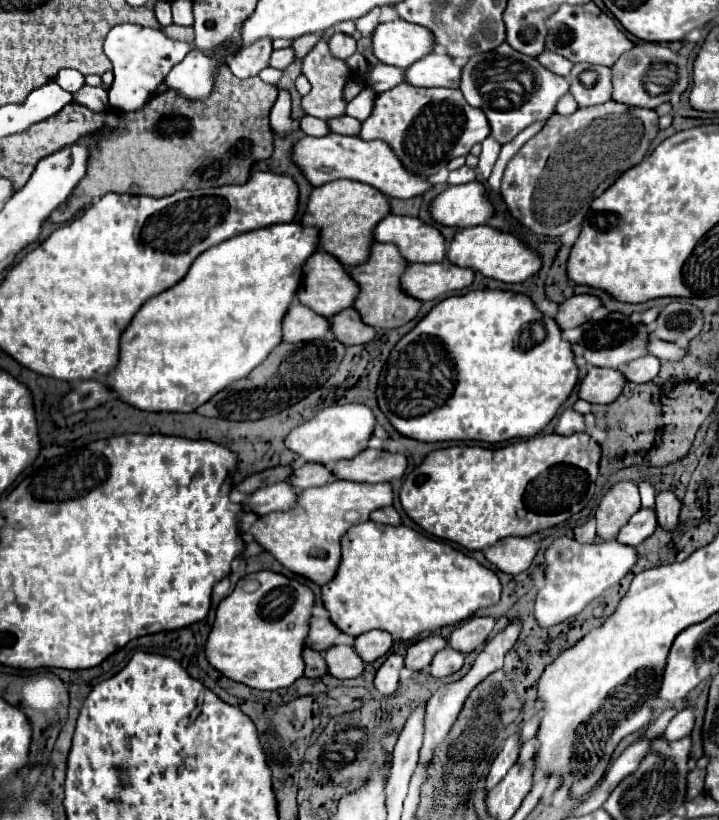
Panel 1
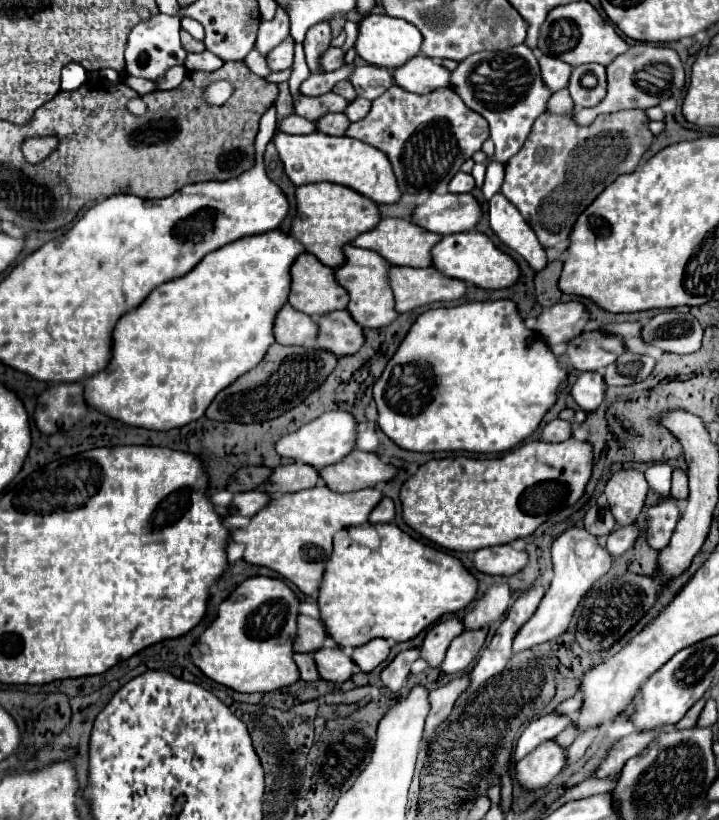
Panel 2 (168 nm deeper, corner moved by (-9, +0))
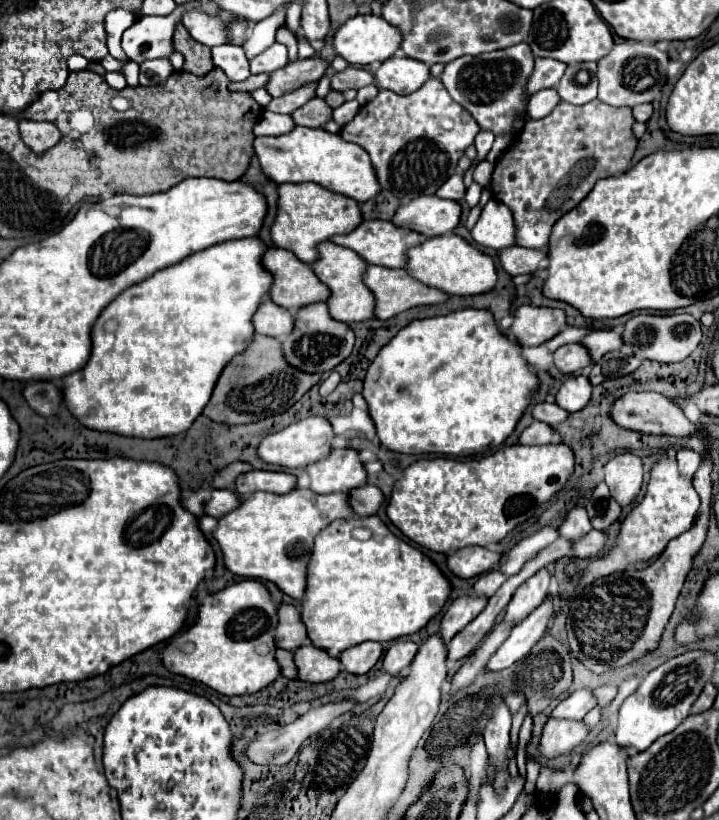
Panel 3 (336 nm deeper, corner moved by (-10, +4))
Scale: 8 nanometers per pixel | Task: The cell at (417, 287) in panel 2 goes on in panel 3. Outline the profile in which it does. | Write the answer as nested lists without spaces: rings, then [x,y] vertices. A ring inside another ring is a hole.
[[[371,265],[365,271],[365,283],[375,293],[377,299],[377,319],[391,319],[393,315],[407,311],[419,305],[435,305],[449,299],[447,293],[441,289],[423,285],[421,281],[413,279],[405,269],[389,269]]]

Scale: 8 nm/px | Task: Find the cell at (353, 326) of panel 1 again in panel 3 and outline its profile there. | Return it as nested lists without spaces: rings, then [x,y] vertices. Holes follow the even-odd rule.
[[[313,303],[295,311],[295,329],[289,337],[283,337],[281,343],[287,359],[297,369],[305,369],[307,373],[327,373],[351,355],[355,333],[347,323],[341,323],[329,315],[327,303]]]

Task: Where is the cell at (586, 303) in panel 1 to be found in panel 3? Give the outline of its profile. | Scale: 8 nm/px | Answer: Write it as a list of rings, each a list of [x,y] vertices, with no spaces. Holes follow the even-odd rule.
[[[523,305],[515,313],[511,333],[523,347],[535,347],[553,339],[565,325],[567,315],[563,309]]]

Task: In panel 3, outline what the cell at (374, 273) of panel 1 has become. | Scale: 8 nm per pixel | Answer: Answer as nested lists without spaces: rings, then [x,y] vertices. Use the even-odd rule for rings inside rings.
[[[325,241],[319,245],[321,257],[311,265],[317,277],[331,289],[331,297],[327,301],[331,317],[343,323],[353,321],[369,321],[375,319],[375,297],[373,291],[363,281],[363,275],[367,271],[367,261],[363,261],[353,249],[345,249],[341,245],[335,245],[333,241]]]

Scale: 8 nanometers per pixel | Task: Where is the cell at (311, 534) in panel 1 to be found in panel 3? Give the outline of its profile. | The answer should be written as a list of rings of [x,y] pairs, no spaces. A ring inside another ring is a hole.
[[[295,489],[291,493],[253,493],[265,495],[267,499],[247,501],[235,511],[219,519],[215,537],[221,545],[225,565],[231,573],[247,577],[273,581],[289,597],[303,599],[307,589],[307,565],[313,553],[315,537],[321,529],[339,517],[353,517],[353,507],[347,493],[319,495],[311,489]]]

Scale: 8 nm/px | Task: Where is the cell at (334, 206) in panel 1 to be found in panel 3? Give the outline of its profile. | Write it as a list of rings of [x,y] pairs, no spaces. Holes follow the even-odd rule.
[[[285,183],[279,187],[279,211],[271,227],[271,237],[277,247],[293,251],[303,263],[315,263],[319,259],[319,243],[333,235],[345,235],[361,225],[363,215],[359,203],[353,197],[333,193],[317,183]]]

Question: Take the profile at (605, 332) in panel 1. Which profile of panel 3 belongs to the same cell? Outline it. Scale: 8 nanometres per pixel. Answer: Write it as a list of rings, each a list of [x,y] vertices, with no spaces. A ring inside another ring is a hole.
[[[569,343],[559,347],[555,353],[555,365],[563,373],[577,373],[577,371],[587,371],[593,365],[593,359],[589,355],[589,349],[581,343]]]

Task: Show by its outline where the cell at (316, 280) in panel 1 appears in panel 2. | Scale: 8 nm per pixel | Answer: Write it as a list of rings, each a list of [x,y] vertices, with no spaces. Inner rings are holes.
[[[300,253],[290,267],[292,287],[288,303],[306,315],[322,315],[336,309],[346,309],[348,293],[336,285],[334,271],[322,265],[314,255]]]

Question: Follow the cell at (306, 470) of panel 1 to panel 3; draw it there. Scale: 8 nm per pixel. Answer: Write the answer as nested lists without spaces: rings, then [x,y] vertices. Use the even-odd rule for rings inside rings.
[[[249,471],[237,477],[235,493],[251,495],[255,491],[269,491],[269,493],[289,493],[295,489],[297,477],[285,471]]]

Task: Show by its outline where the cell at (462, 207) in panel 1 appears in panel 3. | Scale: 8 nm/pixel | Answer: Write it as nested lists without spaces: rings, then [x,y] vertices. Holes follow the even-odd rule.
[[[437,195],[417,197],[407,205],[401,205],[393,217],[397,227],[413,229],[425,237],[437,237],[451,233],[461,219],[461,205]]]

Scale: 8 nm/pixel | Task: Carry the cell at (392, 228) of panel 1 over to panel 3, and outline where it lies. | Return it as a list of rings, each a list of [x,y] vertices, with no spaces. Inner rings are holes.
[[[363,221],[355,231],[347,235],[331,237],[337,245],[349,247],[359,253],[369,265],[381,267],[405,267],[407,251],[417,247],[425,237],[411,229],[401,229],[391,221]]]

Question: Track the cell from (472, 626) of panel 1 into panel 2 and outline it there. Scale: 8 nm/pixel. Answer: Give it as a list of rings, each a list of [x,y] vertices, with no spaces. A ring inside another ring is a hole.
[[[492,585],[488,591],[476,601],[472,611],[464,617],[466,627],[486,627],[500,619],[510,603],[510,585]]]

